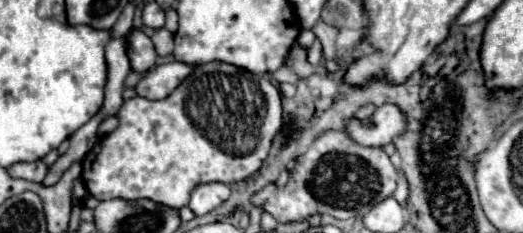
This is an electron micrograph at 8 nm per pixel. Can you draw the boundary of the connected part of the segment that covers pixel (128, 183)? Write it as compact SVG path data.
M211 61L195 65L191 75L161 101L149 101L143 97L127 99L121 105L117 119L119 127L111 135L101 137L81 161L85 189L99 201L133 201L147 197L155 203L181 209L189 203L191 191L203 183L239 183L259 171L281 127L281 93L263 75L259 87L259 75L229 63Z

